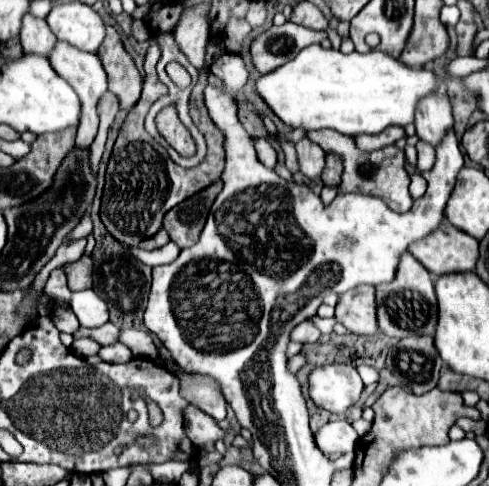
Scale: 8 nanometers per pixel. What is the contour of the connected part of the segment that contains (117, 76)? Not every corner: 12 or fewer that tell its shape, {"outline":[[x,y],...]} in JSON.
{"outline":[[110,25],[98,57],[108,91],[122,111],[132,109],[142,77]]}

